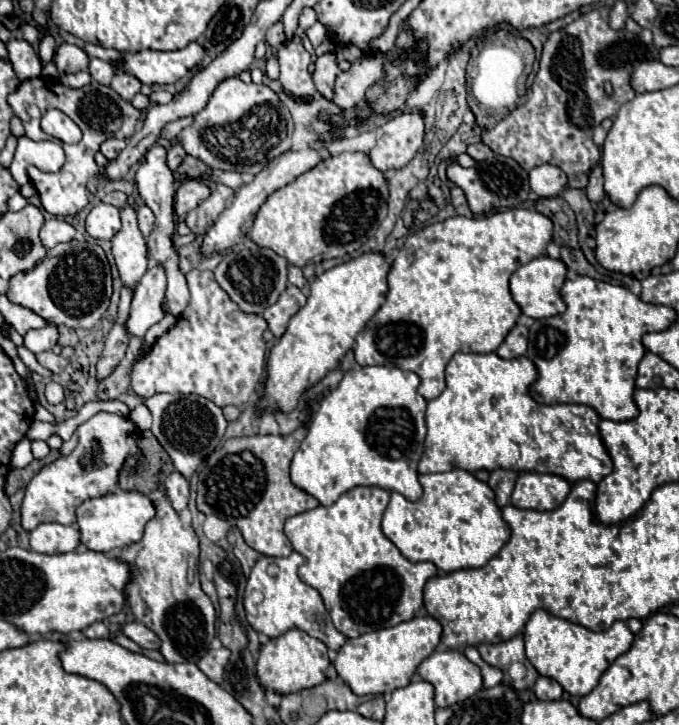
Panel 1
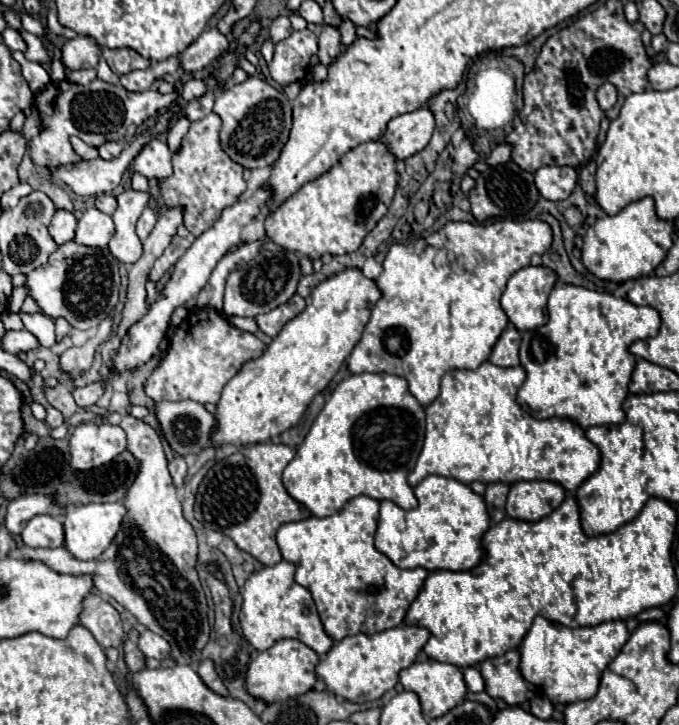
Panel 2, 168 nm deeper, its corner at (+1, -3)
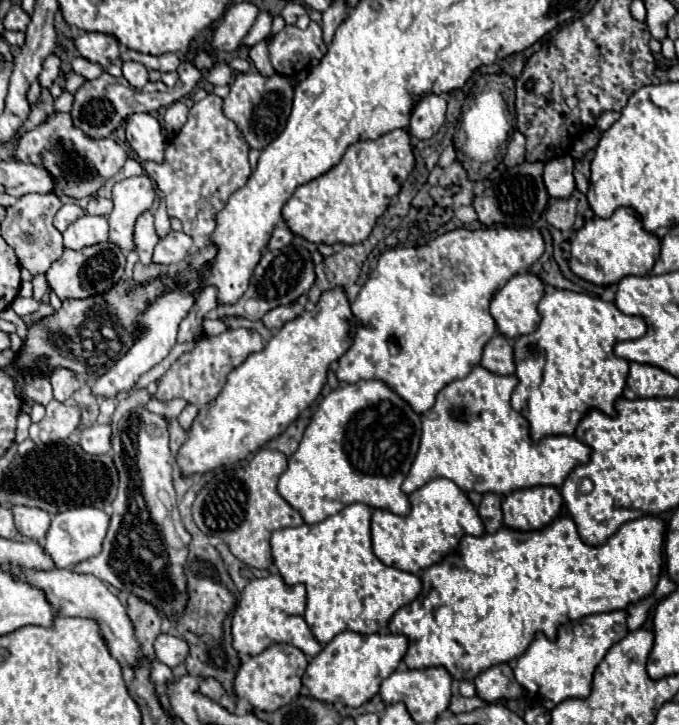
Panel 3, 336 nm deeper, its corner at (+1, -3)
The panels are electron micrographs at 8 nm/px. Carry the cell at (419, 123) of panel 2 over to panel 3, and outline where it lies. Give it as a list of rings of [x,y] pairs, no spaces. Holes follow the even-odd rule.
[[[430,94],[422,98],[418,106],[414,108],[410,124],[408,124],[408,134],[416,140],[432,138],[442,126],[444,116],[446,116],[446,102],[440,96]]]

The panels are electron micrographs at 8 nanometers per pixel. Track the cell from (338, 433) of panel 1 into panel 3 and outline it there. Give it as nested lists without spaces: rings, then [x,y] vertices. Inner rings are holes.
[[[382,380],[340,384],[320,402],[320,408],[312,416],[298,450],[288,458],[288,468],[278,480],[278,492],[302,514],[306,524],[318,524],[354,502],[364,502],[370,508],[382,508],[406,516],[410,512],[410,500],[402,492],[402,482],[418,452],[420,434],[420,416]]]

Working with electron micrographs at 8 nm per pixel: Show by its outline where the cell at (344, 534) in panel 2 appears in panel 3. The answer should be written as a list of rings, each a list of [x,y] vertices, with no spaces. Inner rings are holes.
[[[350,504],[318,524],[282,528],[272,534],[272,556],[280,576],[286,584],[304,584],[308,590],[304,618],[320,644],[328,644],[346,630],[358,634],[386,630],[394,612],[416,600],[422,590],[416,574],[390,568],[374,556],[370,522],[370,506]]]

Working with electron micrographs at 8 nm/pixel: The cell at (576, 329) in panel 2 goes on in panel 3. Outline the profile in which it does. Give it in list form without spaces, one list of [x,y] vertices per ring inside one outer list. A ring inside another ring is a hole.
[[[550,290],[538,304],[542,316],[540,326],[526,336],[518,336],[514,342],[516,378],[520,380],[512,394],[512,408],[530,422],[532,440],[540,440],[550,434],[572,436],[578,422],[590,410],[600,410],[606,416],[616,416],[616,400],[622,396],[626,386],[630,362],[614,354],[614,346],[624,340],[636,340],[646,334],[646,320],[642,316],[628,316],[616,308],[614,302],[606,302],[588,294],[570,290]]]

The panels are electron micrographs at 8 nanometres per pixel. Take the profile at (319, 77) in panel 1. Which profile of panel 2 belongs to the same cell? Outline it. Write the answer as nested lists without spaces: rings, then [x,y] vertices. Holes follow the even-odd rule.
[[[322,24],[320,30],[320,50],[318,50],[318,58],[324,66],[330,64],[330,60],[334,60],[334,56],[338,56],[338,52],[342,50],[342,42],[340,42],[340,32],[336,26],[330,24]]]

